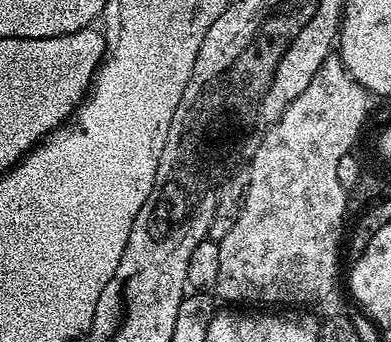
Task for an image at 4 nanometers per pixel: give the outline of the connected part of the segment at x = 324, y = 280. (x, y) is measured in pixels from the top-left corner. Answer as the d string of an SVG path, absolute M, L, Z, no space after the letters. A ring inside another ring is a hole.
M338 59L327 60L325 64L323 64L322 68L318 70L316 76L314 76L311 81L305 82L305 84L303 84L301 87L303 88L302 90L300 90L301 88L299 88L297 92L295 92L293 96L289 98L285 111L278 114L273 124L271 124L269 128L267 128L265 132L261 134L261 137L263 136L262 142L260 142L259 145L255 147L254 158L252 158L250 161L250 178L248 178L246 181L246 194L244 194L242 197L242 206L239 207L238 214L235 215L234 222L232 222L230 225L230 230L228 230L227 233L223 235L222 239L220 238L220 240L217 242L219 247L219 274L216 275L216 281L214 285L217 296L219 298L221 298L220 296L222 296L223 299L226 301L243 301L243 303L246 304L243 306L246 307L282 307L278 305L306 305L309 303L309 301L318 301L321 299L321 297L328 296L329 293L332 292L334 289L334 280L336 280L338 277L338 244L340 244L342 241L342 220L344 220L345 218L347 219L348 212L346 210L344 187L340 187L340 179L336 179L336 163L340 159L341 153L343 153L343 151L348 151L349 149L354 148L355 141L359 140L361 133L358 132L360 132L361 130L363 132L364 129L364 123L362 122L362 113L365 112L365 102L371 100L372 97L371 94L366 92L366 88L363 85L357 85L355 81L350 78L349 73L347 73L346 70L342 68L341 60Z

